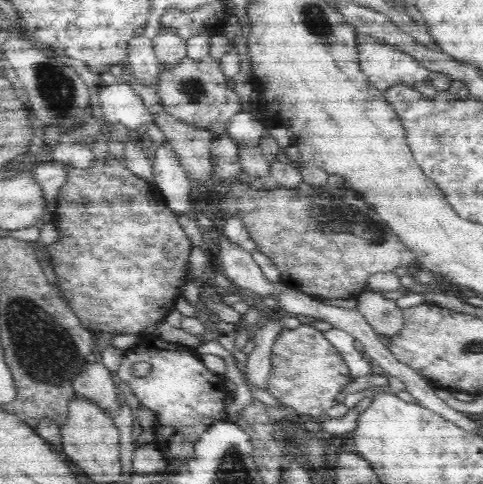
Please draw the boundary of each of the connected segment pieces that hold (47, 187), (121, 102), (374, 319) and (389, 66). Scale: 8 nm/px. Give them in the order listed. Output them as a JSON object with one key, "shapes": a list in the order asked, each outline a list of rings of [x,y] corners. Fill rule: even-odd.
{"shapes":[[[[38,162],[33,168],[32,180],[38,182],[38,187],[42,187],[44,199],[46,199],[46,212],[51,213],[56,210],[56,194],[64,186],[65,170],[64,163],[61,162]]],[[[119,79],[118,83],[102,87],[99,100],[108,124],[124,124],[135,134],[141,134],[152,120],[132,82]]],[[[369,289],[356,299],[358,311],[376,333],[391,340],[398,338],[405,323],[402,309],[393,300],[385,299],[380,292]]],[[[358,36],[358,58],[368,80],[380,91],[397,84],[410,88],[428,80],[430,71],[417,60],[374,36]]]]}

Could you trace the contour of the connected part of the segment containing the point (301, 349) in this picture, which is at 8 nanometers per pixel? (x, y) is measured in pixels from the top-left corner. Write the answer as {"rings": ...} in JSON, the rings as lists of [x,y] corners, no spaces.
{"rings":[[[302,324],[295,330],[282,330],[271,349],[268,392],[282,405],[292,407],[300,417],[322,416],[336,402],[336,396],[350,384],[350,370],[338,350],[325,338],[323,332],[309,324]]]}

